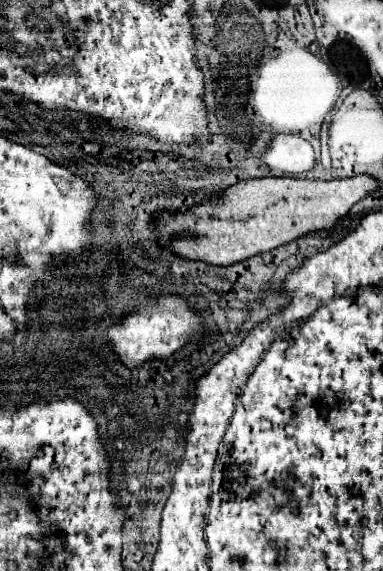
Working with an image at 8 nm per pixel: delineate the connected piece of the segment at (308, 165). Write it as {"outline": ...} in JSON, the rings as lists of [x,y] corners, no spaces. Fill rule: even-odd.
{"outline":[[[276,135],[264,155],[264,161],[272,169],[284,173],[306,173],[316,165],[312,145],[296,135]]]}

